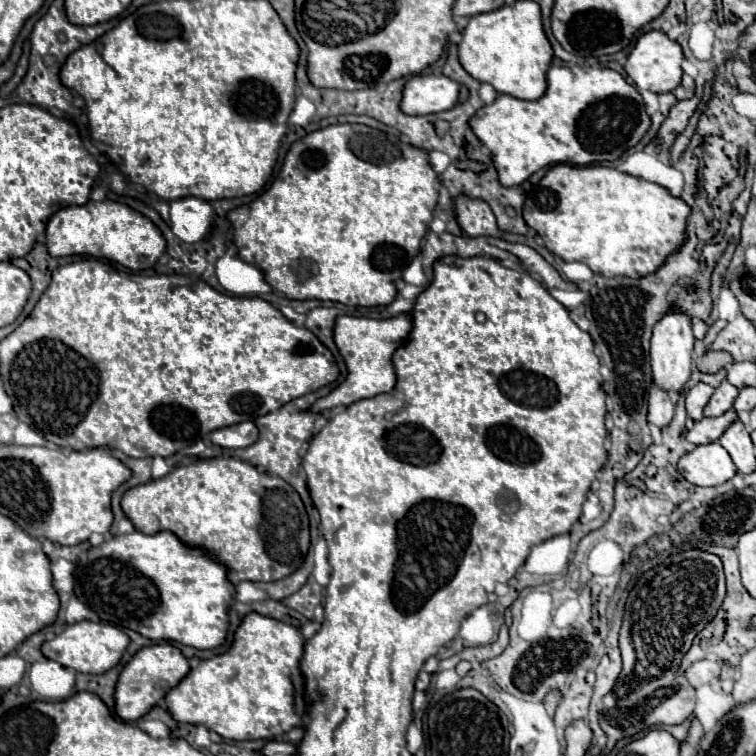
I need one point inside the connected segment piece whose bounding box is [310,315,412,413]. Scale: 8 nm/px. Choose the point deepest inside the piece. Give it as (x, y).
(366, 345)

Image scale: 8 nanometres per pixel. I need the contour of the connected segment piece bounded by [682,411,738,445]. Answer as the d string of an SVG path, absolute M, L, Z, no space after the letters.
M728 411L724 415L718 415L718 417L704 417L700 421L694 421L690 427L684 429L682 437L694 445L702 445L702 443L712 443L716 441L724 431L726 427L736 421L738 415L734 411Z

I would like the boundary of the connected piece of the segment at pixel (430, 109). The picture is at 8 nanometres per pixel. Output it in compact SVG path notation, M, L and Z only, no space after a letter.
M414 75L402 91L400 109L406 115L440 113L456 105L458 83L444 75Z

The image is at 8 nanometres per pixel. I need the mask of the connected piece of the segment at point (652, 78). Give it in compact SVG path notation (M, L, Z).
M648 31L648 33L638 37L634 49L628 55L624 71L638 87L648 89L652 93L668 93L680 85L680 77L682 77L680 63L682 63L682 59L684 59L682 47L676 41L668 39L662 31Z

